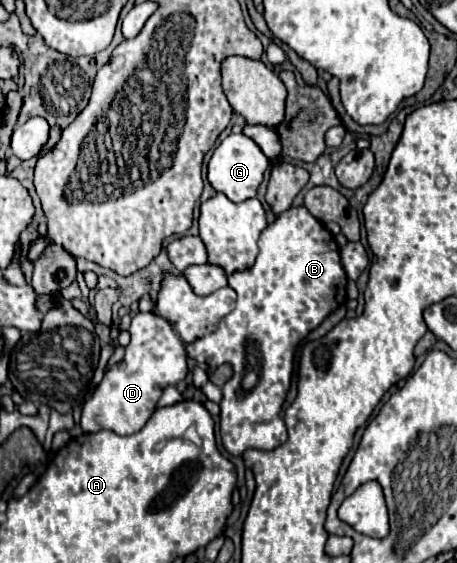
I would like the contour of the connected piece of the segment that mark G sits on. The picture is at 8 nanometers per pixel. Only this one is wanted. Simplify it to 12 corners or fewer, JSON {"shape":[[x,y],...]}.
{"shape":[[246,134],[212,154],[208,180],[232,202],[256,196],[270,160]]}

